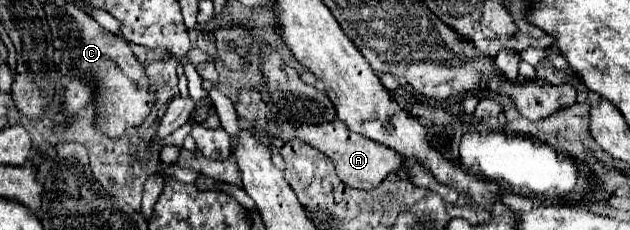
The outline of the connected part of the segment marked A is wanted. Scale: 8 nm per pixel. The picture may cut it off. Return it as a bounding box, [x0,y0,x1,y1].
[259,120,401,188]

